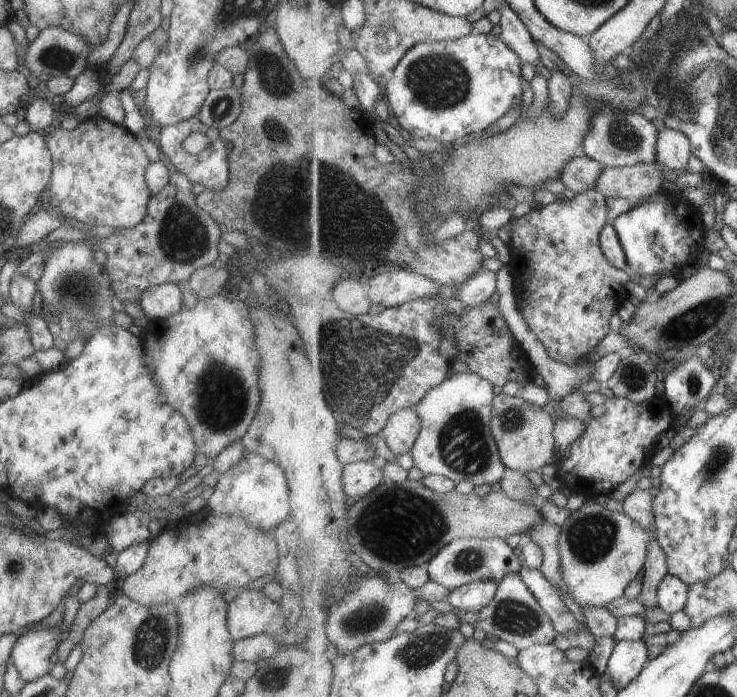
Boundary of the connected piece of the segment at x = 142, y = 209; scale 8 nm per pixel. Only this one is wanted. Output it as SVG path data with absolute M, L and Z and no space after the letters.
M99 116L79 122L72 130L62 127L46 135L53 158L53 173L46 192L48 203L57 206L66 218L73 218L94 226L126 229L144 220L153 192L147 185L145 174L151 163L140 141L126 127L101 119Z

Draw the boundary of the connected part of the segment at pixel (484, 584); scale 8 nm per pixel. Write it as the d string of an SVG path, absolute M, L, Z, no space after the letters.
M474 581L450 593L446 600L453 609L479 613L494 600L499 589L496 581Z

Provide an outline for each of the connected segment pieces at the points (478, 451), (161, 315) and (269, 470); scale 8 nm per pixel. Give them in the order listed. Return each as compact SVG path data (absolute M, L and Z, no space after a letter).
M476 372L451 375L446 381L435 386L430 394L416 406L417 413L423 420L419 441L413 450L418 468L425 475L444 475L458 483L469 481L474 486L482 486L482 484L491 486L501 483L509 468L503 461L501 446L493 433L496 397L496 384Z
M164 283L148 287L140 295L138 304L149 321L165 319L183 308L184 296L178 283Z
M245 452L234 466L220 474L206 508L217 515L240 517L249 525L268 532L280 522L291 520L288 494L290 489L284 469L276 461L268 460L258 453Z

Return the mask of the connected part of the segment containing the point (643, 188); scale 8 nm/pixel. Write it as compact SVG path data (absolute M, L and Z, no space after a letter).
M640 163L633 167L607 167L598 179L597 188L611 198L644 199L662 192L666 174L658 163Z

